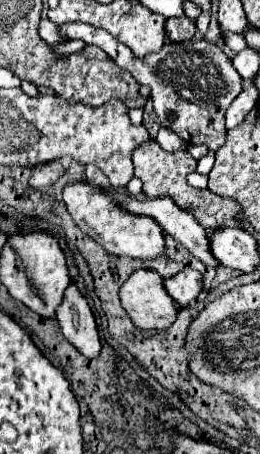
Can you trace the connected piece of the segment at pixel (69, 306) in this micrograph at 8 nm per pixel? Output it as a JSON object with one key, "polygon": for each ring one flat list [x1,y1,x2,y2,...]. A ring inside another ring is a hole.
{"polygon":[[69,284,65,298,57,310,57,320,69,344,73,344,89,360,99,356,101,340,97,334,95,318,87,300,79,294,75,284]]}

